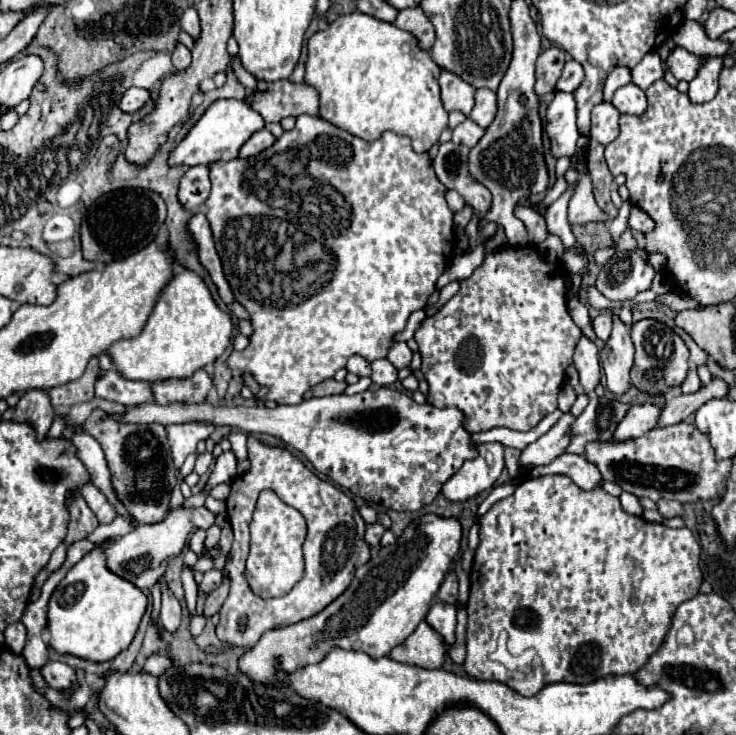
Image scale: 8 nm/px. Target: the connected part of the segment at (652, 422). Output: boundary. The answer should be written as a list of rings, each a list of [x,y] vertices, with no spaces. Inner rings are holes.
[[[646,402],[646,404],[636,404],[628,410],[628,414],[624,416],[624,420],[618,424],[614,438],[616,440],[628,440],[628,438],[636,438],[642,436],[644,432],[652,430],[658,424],[662,408],[658,404]]]

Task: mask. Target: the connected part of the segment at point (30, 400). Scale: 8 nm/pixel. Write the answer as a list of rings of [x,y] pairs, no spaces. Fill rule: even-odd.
[[[30,390],[30,392],[22,394],[20,402],[14,408],[8,408],[4,412],[2,420],[30,422],[30,424],[34,424],[34,428],[38,432],[38,440],[42,440],[52,426],[54,406],[52,406],[46,390]]]

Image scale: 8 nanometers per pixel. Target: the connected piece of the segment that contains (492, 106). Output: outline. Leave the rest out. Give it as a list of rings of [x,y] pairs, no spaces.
[[[478,88],[476,90],[476,104],[472,108],[472,114],[470,118],[482,126],[482,128],[488,128],[492,124],[496,116],[496,94],[492,90],[484,90],[484,88]]]

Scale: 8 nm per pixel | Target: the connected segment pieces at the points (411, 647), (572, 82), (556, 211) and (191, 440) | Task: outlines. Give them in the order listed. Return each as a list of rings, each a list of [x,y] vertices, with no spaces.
[[[420,622],[418,628],[390,652],[390,658],[404,664],[414,664],[426,670],[442,668],[448,652],[448,644],[428,622]]]
[[[568,60],[564,66],[564,72],[556,84],[556,90],[564,90],[564,92],[574,92],[584,80],[584,70],[582,64],[576,60]]]
[[[572,164],[572,166],[568,168],[568,172],[566,172],[568,190],[566,190],[554,204],[548,206],[548,212],[546,212],[546,216],[544,216],[550,234],[558,234],[558,236],[562,238],[562,242],[564,242],[564,248],[574,248],[574,246],[578,246],[576,238],[574,238],[572,232],[570,232],[568,218],[566,218],[566,214],[568,214],[568,200],[570,200],[570,196],[572,196],[572,184],[576,182],[576,178],[578,178],[578,174],[576,174],[574,164]]]
[[[184,422],[184,424],[172,424],[166,430],[174,464],[176,468],[180,468],[186,456],[190,452],[196,452],[196,444],[200,440],[206,440],[216,430],[216,426],[208,426],[208,422]]]

